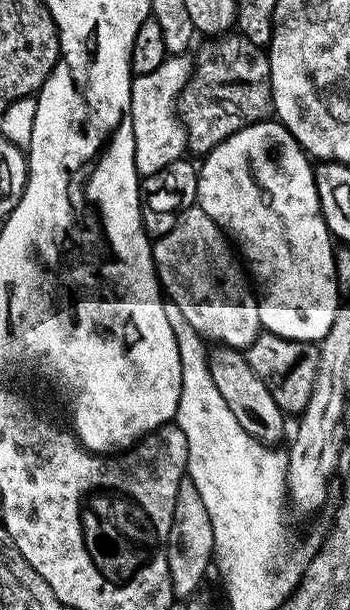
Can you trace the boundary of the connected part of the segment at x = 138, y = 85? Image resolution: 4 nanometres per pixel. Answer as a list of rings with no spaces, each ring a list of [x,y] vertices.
[[[171,54],[152,73],[134,75],[130,81],[130,120],[134,138],[134,164],[139,176],[145,177],[172,165],[188,151],[186,127],[178,115],[178,98],[190,79],[192,59],[189,54]]]

